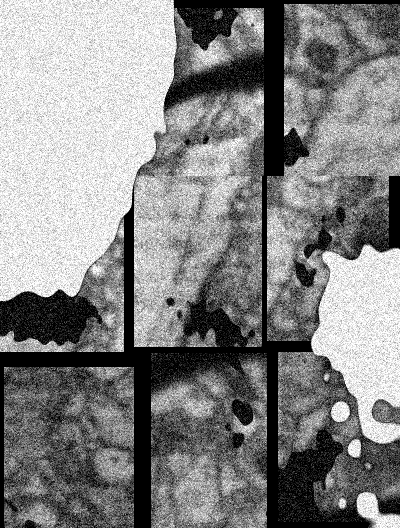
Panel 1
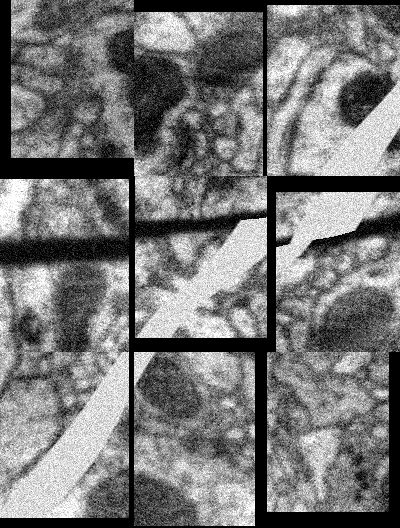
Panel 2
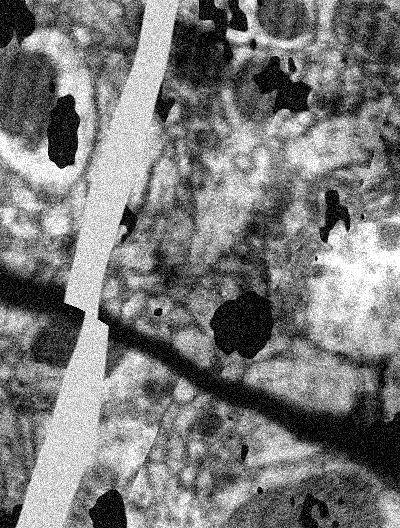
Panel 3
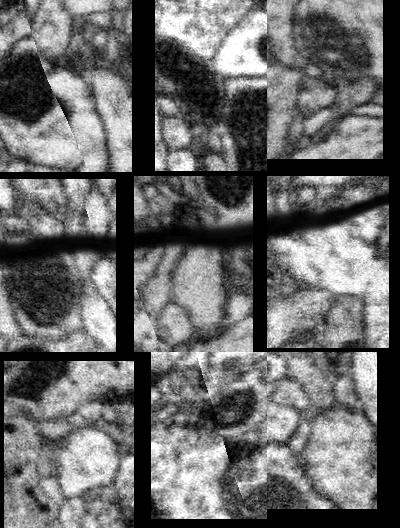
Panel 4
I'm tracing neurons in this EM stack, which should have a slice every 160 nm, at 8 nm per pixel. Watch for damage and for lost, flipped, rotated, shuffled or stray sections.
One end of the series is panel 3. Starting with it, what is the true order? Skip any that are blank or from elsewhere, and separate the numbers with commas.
3, 4, 2, 1

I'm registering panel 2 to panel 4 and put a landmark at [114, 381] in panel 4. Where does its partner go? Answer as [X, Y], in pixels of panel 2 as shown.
[278, 384]

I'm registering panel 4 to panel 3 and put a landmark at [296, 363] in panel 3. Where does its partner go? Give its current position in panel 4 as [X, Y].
[292, 292]

